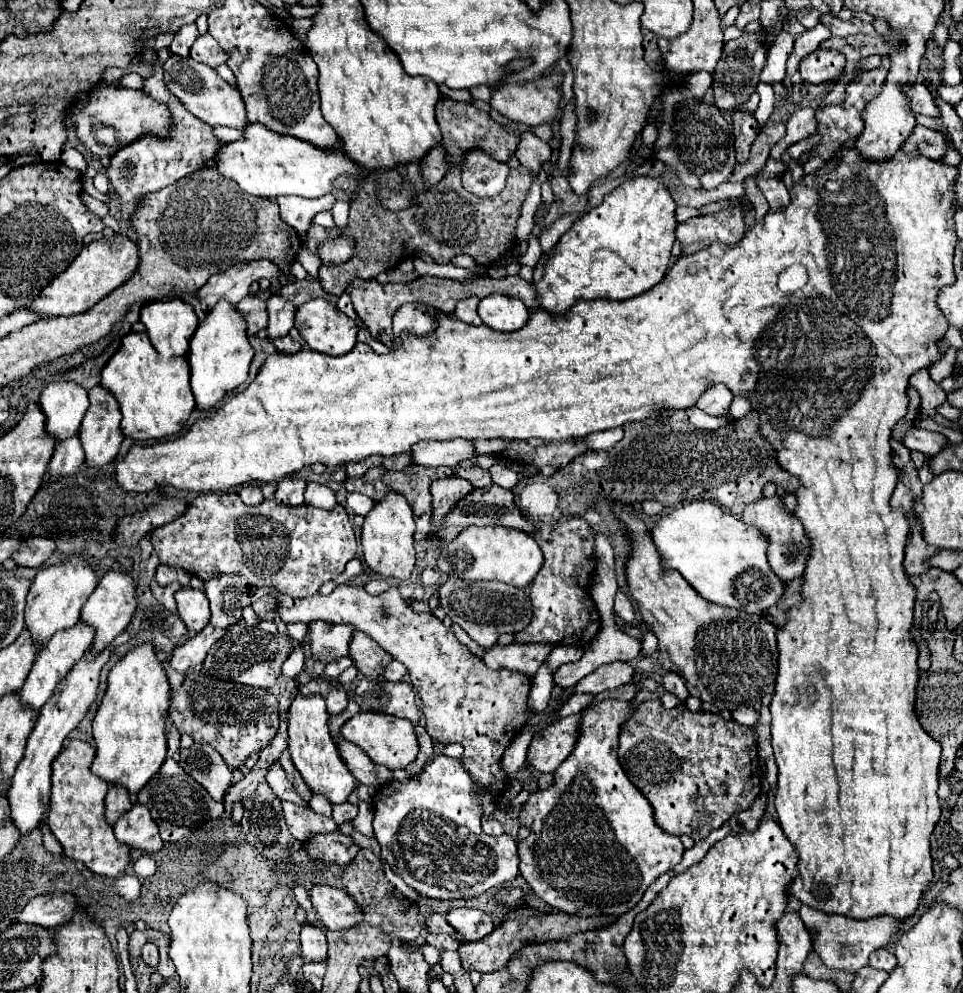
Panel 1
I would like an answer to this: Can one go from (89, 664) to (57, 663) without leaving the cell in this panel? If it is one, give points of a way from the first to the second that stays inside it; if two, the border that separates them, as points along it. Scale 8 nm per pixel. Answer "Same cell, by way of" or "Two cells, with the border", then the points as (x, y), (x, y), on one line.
Two cells, with the border (37, 714), (54, 696), (58, 685), (63, 681), (63, 678), (66, 678), (70, 669), (73, 669), (74, 665), (89, 650)

